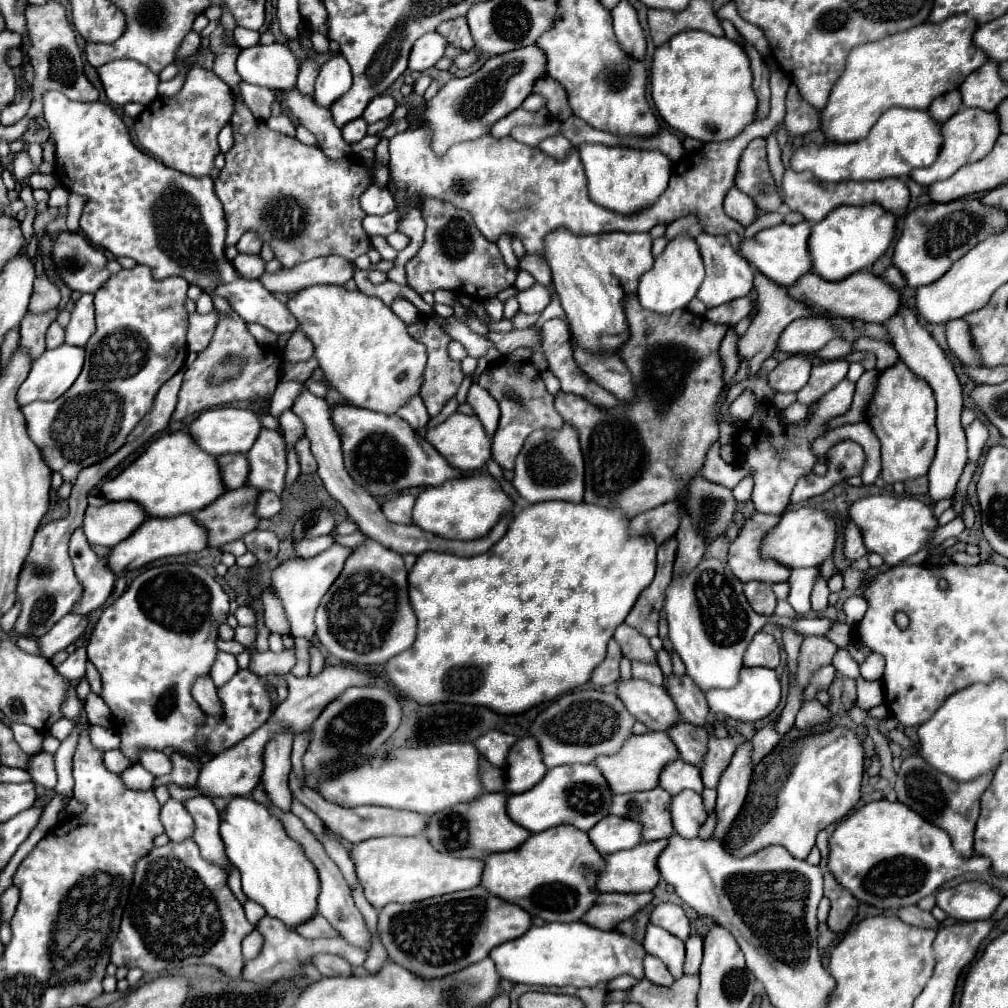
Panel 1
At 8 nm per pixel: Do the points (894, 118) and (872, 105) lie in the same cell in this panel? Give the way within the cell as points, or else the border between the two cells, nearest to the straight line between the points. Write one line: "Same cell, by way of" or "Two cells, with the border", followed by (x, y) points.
Two cells, with the border (832, 141), (844, 143), (864, 139), (873, 128), (873, 125), (879, 120), (879, 117), (893, 107), (927, 110)

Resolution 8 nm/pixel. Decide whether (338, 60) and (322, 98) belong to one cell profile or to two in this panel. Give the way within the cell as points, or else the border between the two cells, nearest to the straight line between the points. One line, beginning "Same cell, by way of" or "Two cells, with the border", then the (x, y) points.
Same cell, by way of (330, 81)

